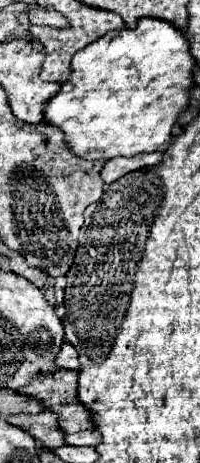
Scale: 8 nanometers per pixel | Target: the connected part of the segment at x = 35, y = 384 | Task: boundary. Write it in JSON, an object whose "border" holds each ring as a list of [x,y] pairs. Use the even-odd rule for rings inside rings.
{"border":[[[57,370],[53,374],[35,378],[29,386],[19,388],[21,394],[39,398],[51,412],[59,416],[59,426],[65,432],[95,430],[91,414],[77,396],[79,370]]]}

